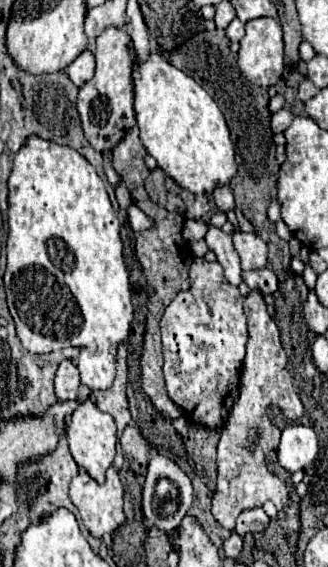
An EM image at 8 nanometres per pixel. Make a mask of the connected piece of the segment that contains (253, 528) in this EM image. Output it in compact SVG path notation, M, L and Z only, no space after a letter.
M256 507L256 509L246 509L246 511L242 511L240 515L238 515L238 519L236 519L236 533L238 535L246 535L246 533L256 533L256 531L260 531L260 529L264 529L266 525L268 525L268 515L260 509L260 507Z

